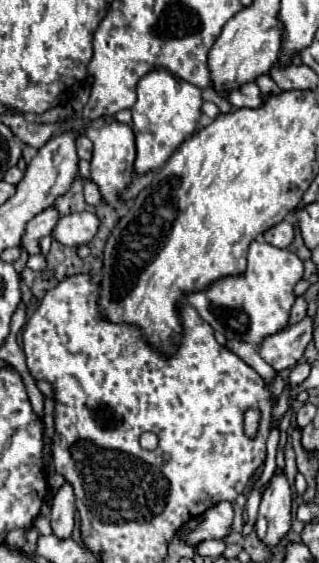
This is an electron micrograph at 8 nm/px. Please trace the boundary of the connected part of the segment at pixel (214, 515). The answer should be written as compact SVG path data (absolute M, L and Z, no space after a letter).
M221 501L219 505L211 507L205 513L205 521L199 523L195 529L183 525L179 529L179 539L189 547L197 547L205 539L223 539L231 527L231 521L233 521L233 507L229 501Z

